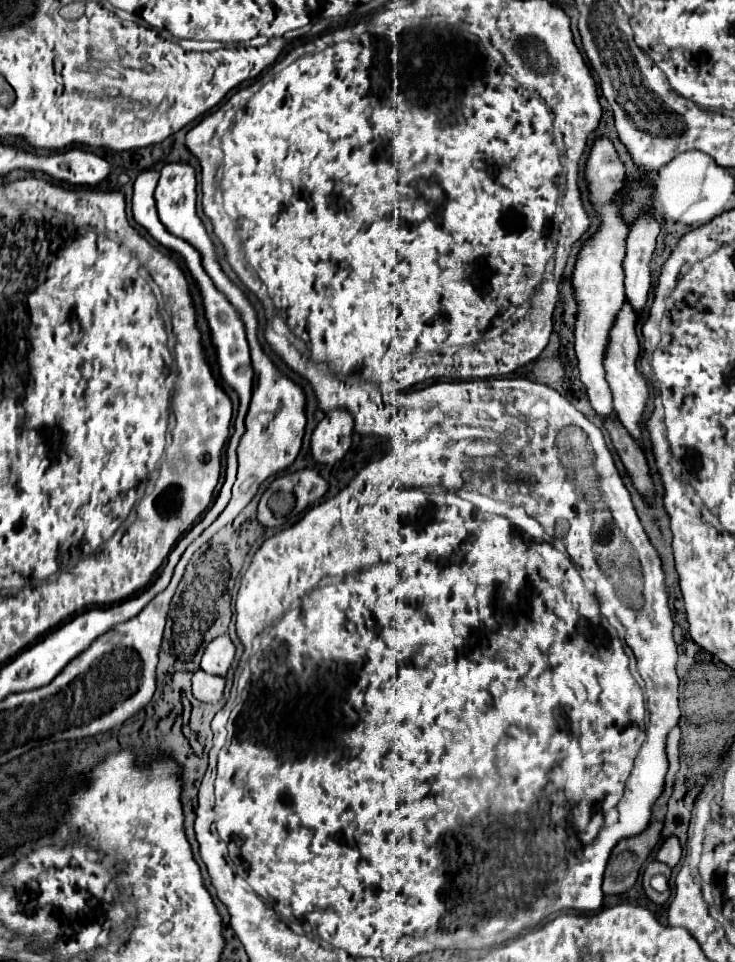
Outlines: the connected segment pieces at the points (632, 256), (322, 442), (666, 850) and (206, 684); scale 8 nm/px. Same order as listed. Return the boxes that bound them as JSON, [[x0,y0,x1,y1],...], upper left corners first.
[[622,219,660,315],[310,409,352,465],[656,837,682,867],[192,669,226,703]]

